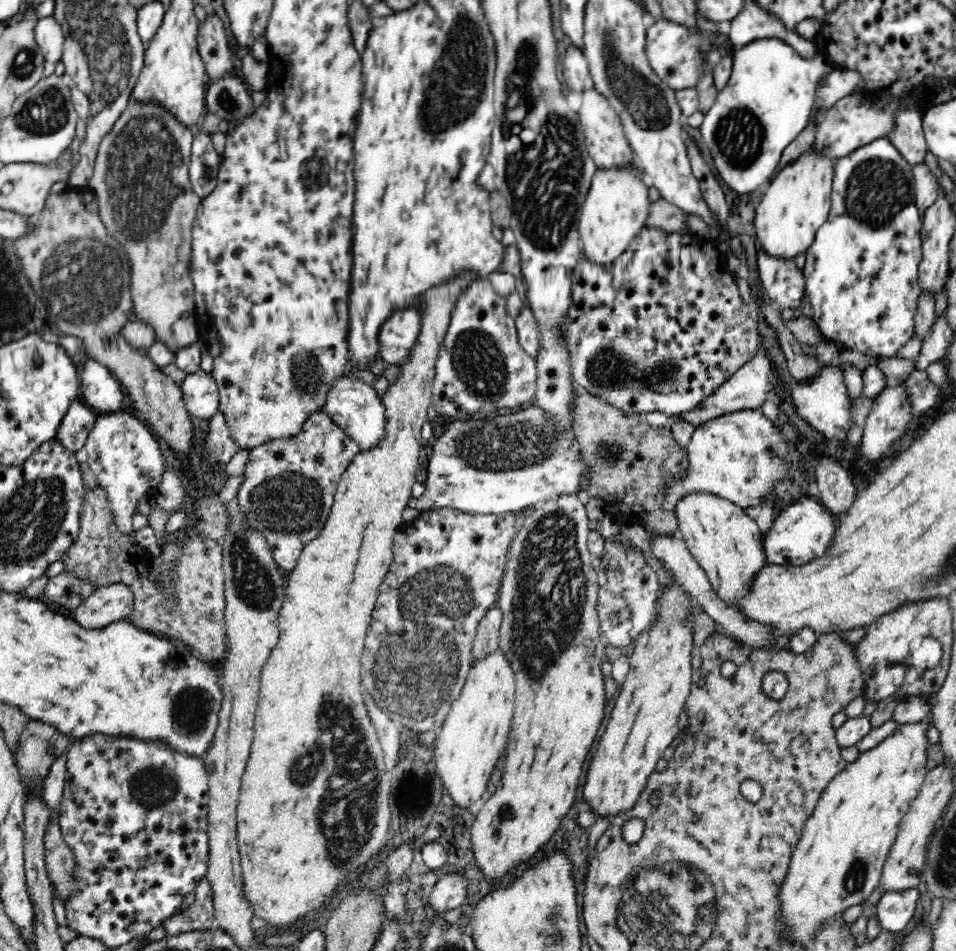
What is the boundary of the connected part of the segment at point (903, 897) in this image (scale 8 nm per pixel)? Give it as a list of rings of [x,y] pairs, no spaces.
[[[917,887],[902,892],[882,894],[875,912],[883,929],[892,933],[904,933],[906,926],[914,920],[920,900]]]

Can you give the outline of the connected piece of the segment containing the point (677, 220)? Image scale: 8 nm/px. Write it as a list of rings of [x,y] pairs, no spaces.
[[[660,198],[652,203],[649,209],[646,225],[652,225],[652,227],[658,227],[671,233],[691,233],[690,226],[686,221],[689,214],[680,207]]]

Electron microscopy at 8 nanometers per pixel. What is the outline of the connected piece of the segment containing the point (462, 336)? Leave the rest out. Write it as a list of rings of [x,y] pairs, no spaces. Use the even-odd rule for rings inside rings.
[[[476,279],[470,281],[461,293],[458,293],[456,297],[456,302],[454,303],[454,308],[451,310],[448,328],[446,334],[443,336],[443,341],[441,344],[440,352],[437,356],[437,361],[435,362],[435,377],[433,380],[433,394],[432,402],[437,414],[442,414],[442,416],[447,416],[448,421],[458,420],[462,418],[476,417],[478,412],[493,412],[501,407],[512,408],[514,406],[527,407],[532,404],[532,400],[536,394],[536,371],[537,366],[535,365],[535,358],[530,356],[519,343],[517,337],[517,330],[515,327],[514,319],[506,312],[505,309],[505,297],[499,295],[496,289],[492,286],[492,283],[488,279]]]

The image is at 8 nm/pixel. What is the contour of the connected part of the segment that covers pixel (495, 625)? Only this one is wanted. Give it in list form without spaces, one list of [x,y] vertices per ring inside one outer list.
[[[498,601],[486,610],[484,618],[478,624],[478,631],[473,642],[473,662],[499,647],[503,617],[504,612]]]

